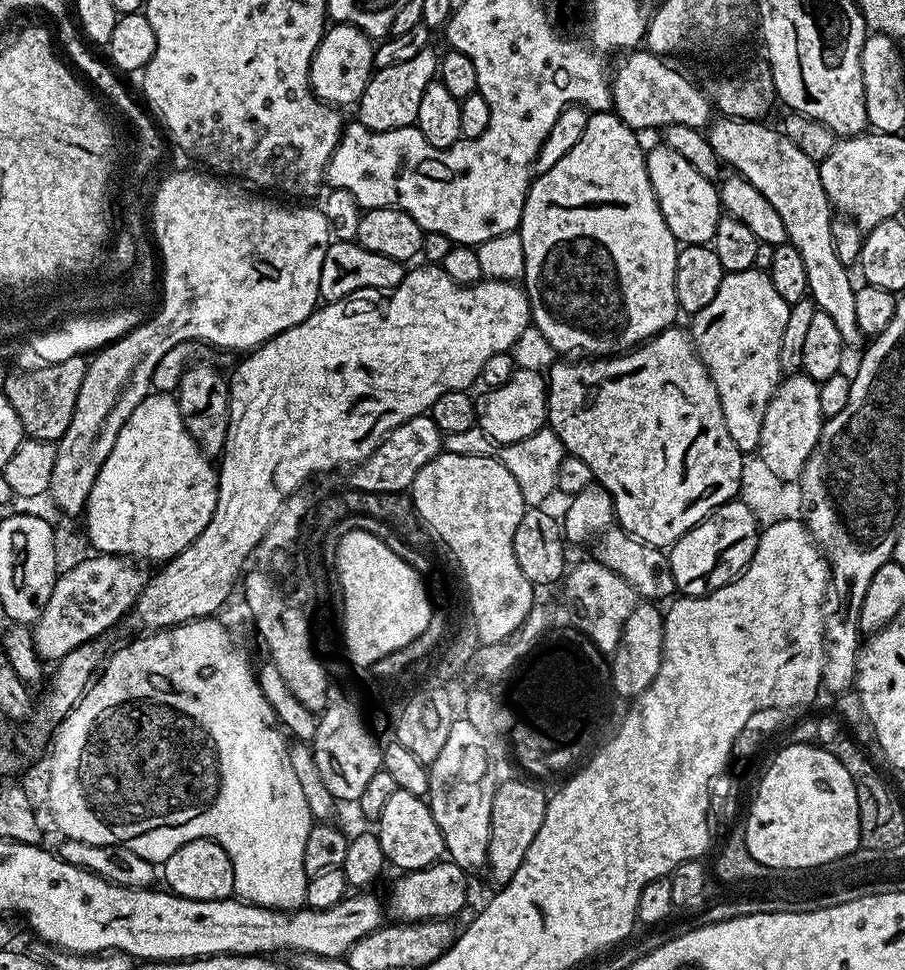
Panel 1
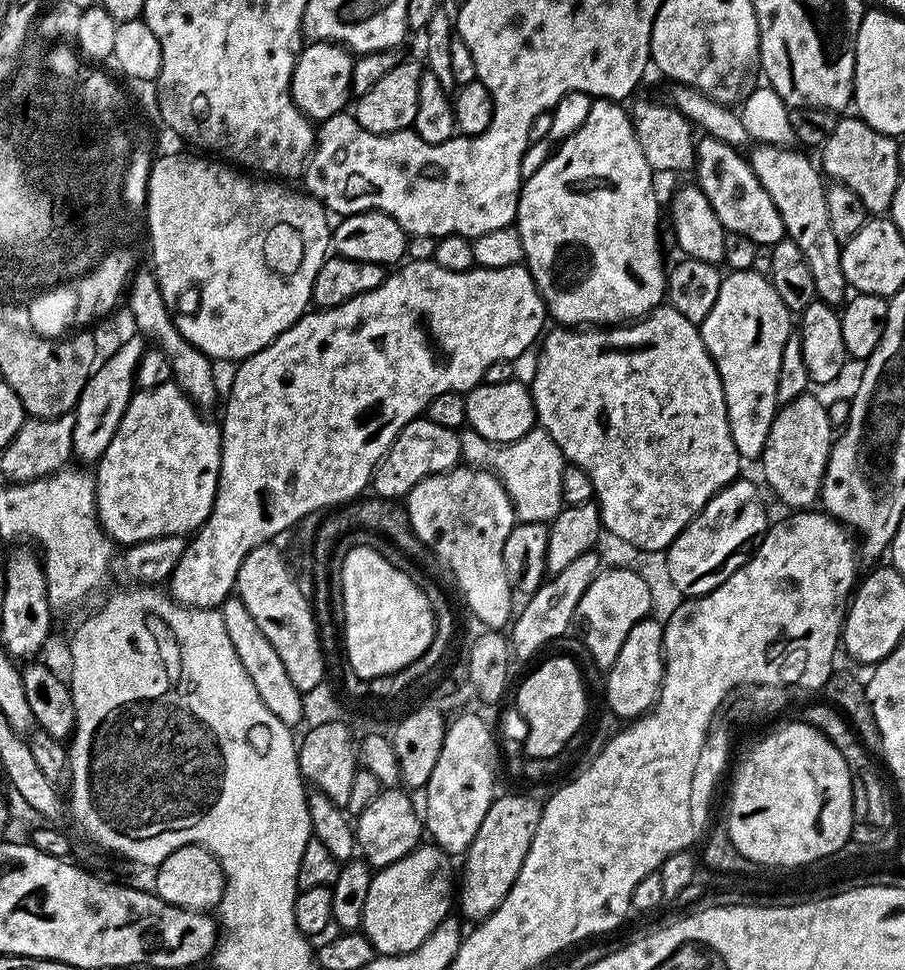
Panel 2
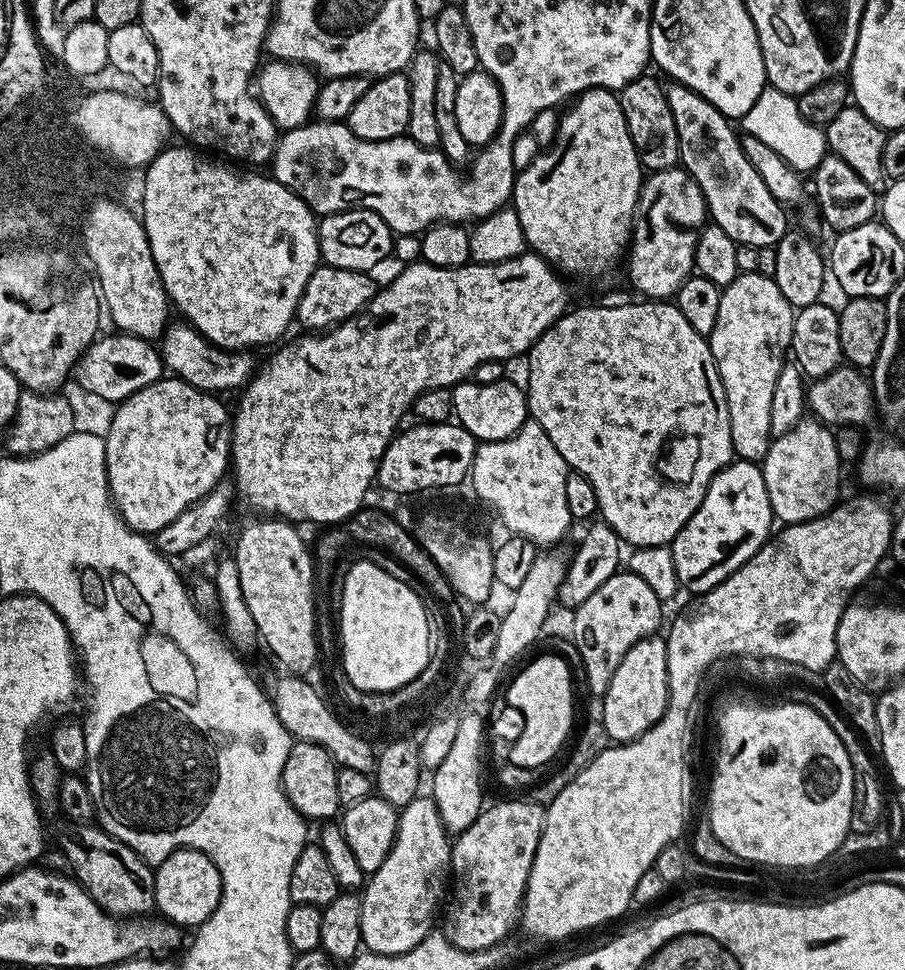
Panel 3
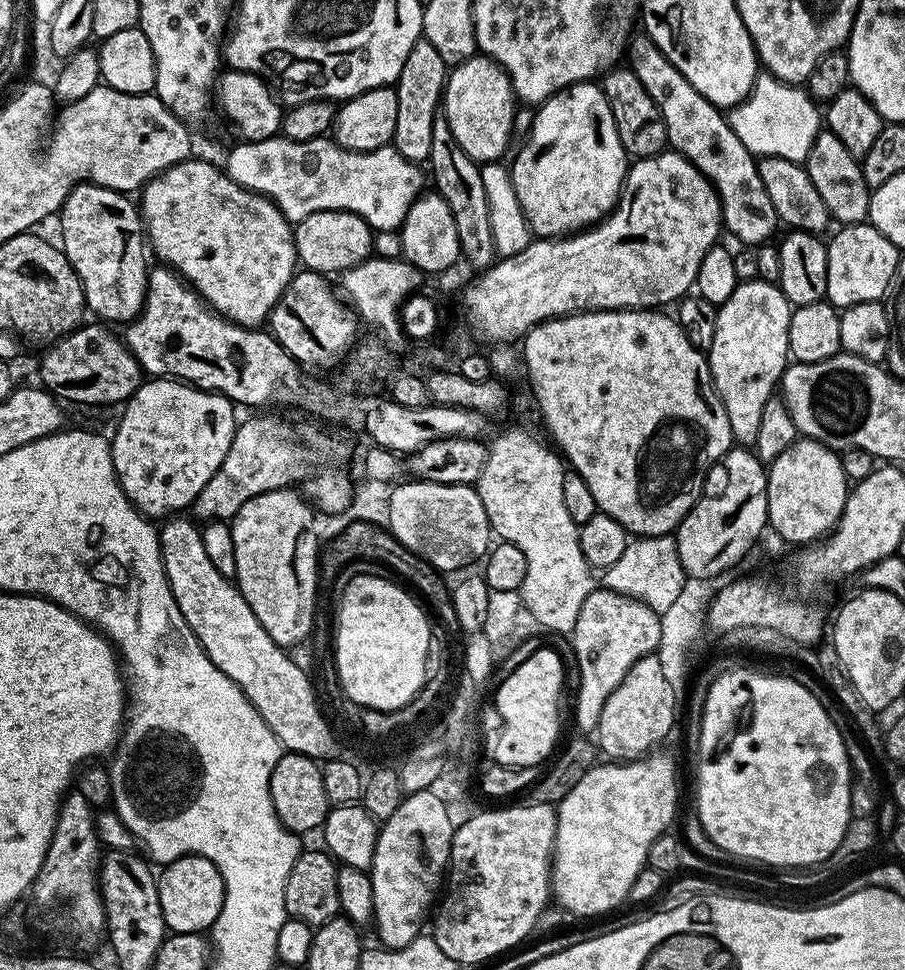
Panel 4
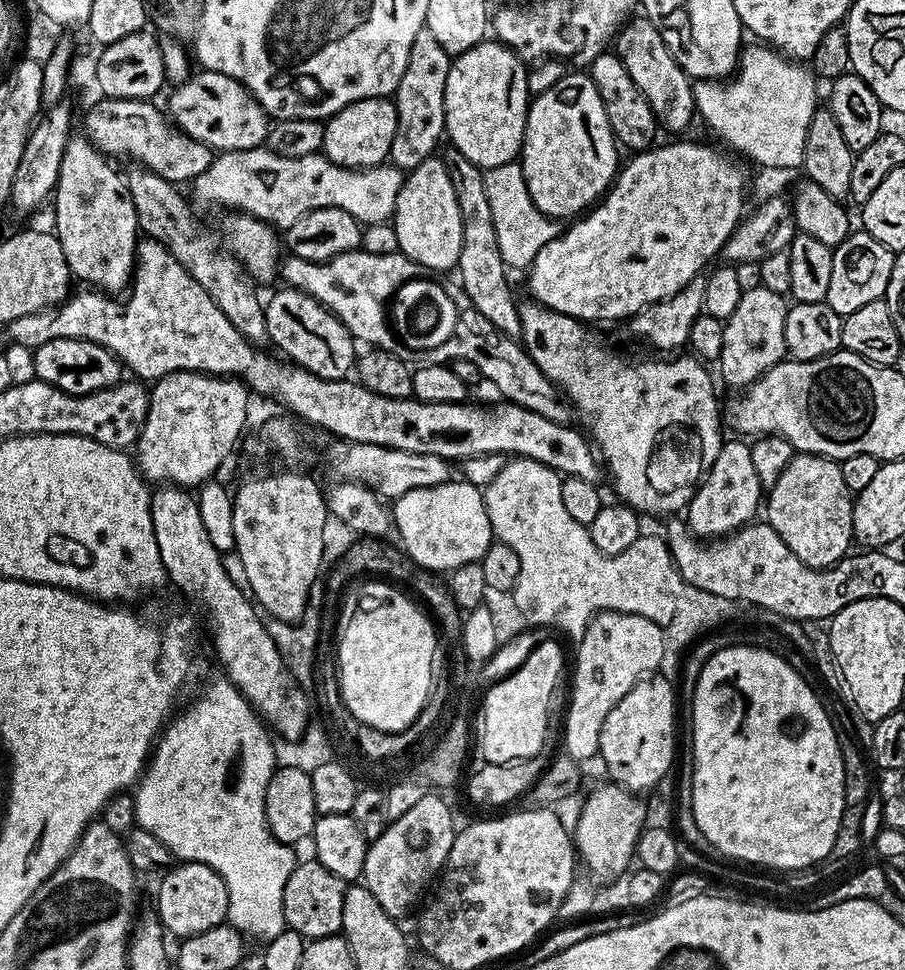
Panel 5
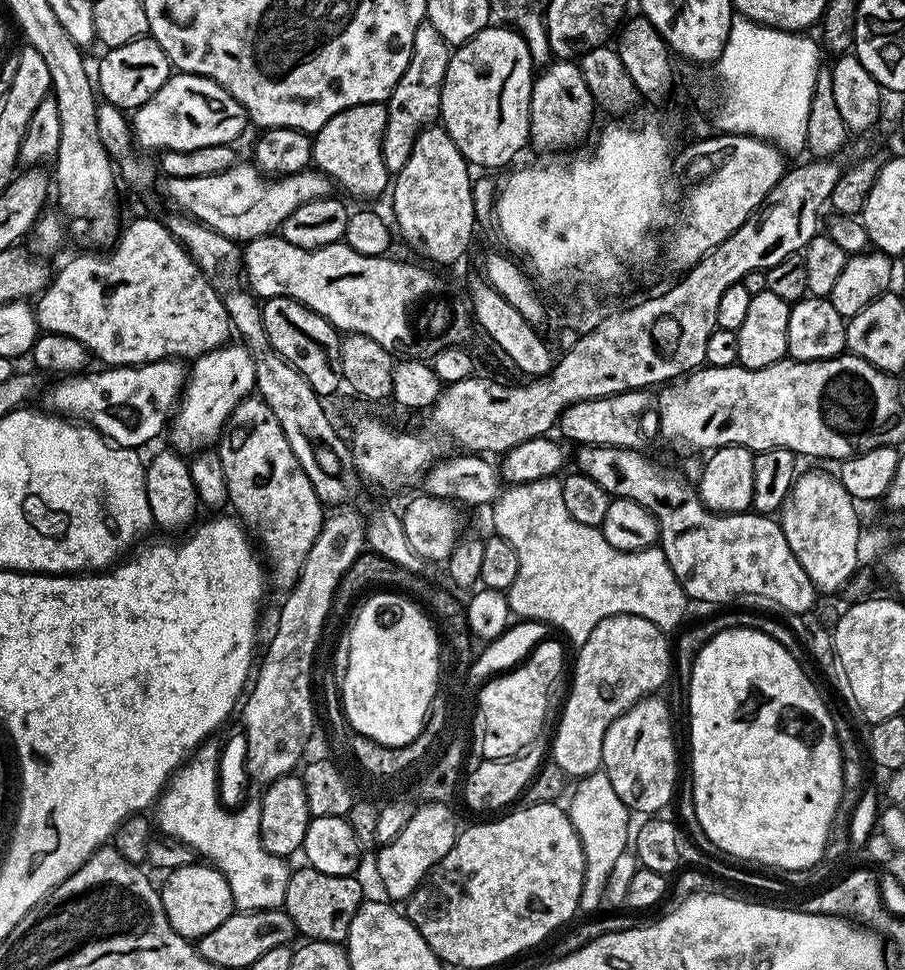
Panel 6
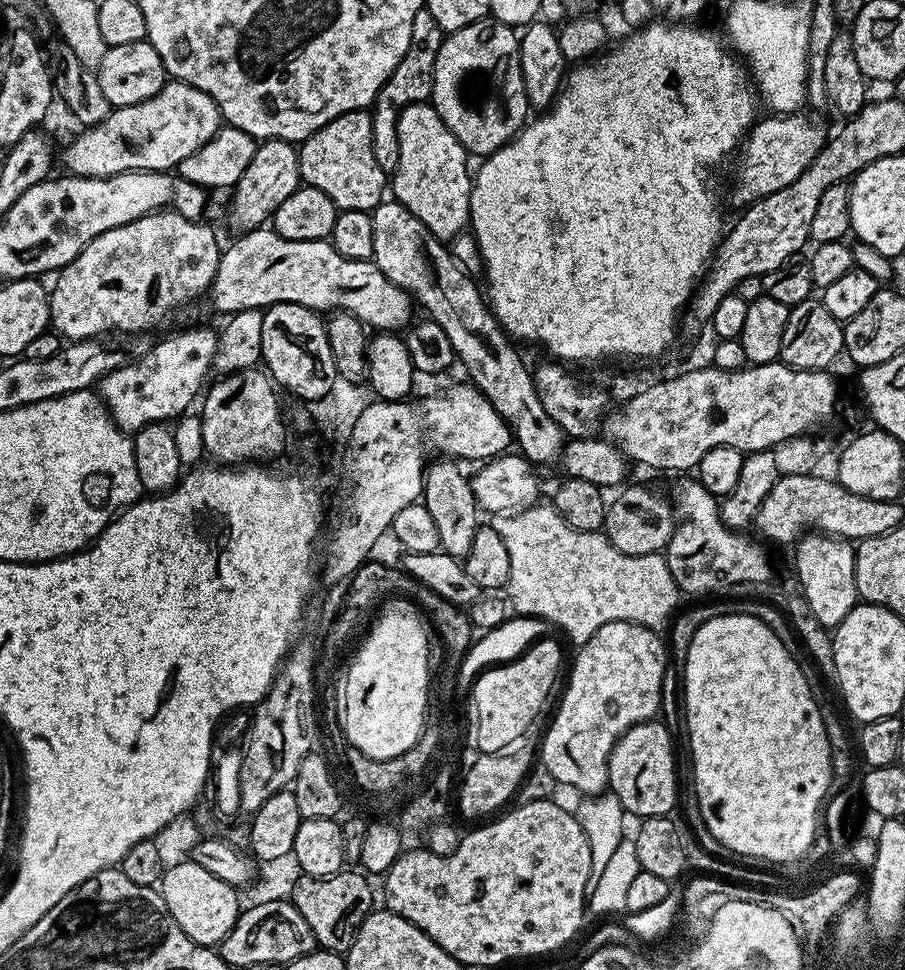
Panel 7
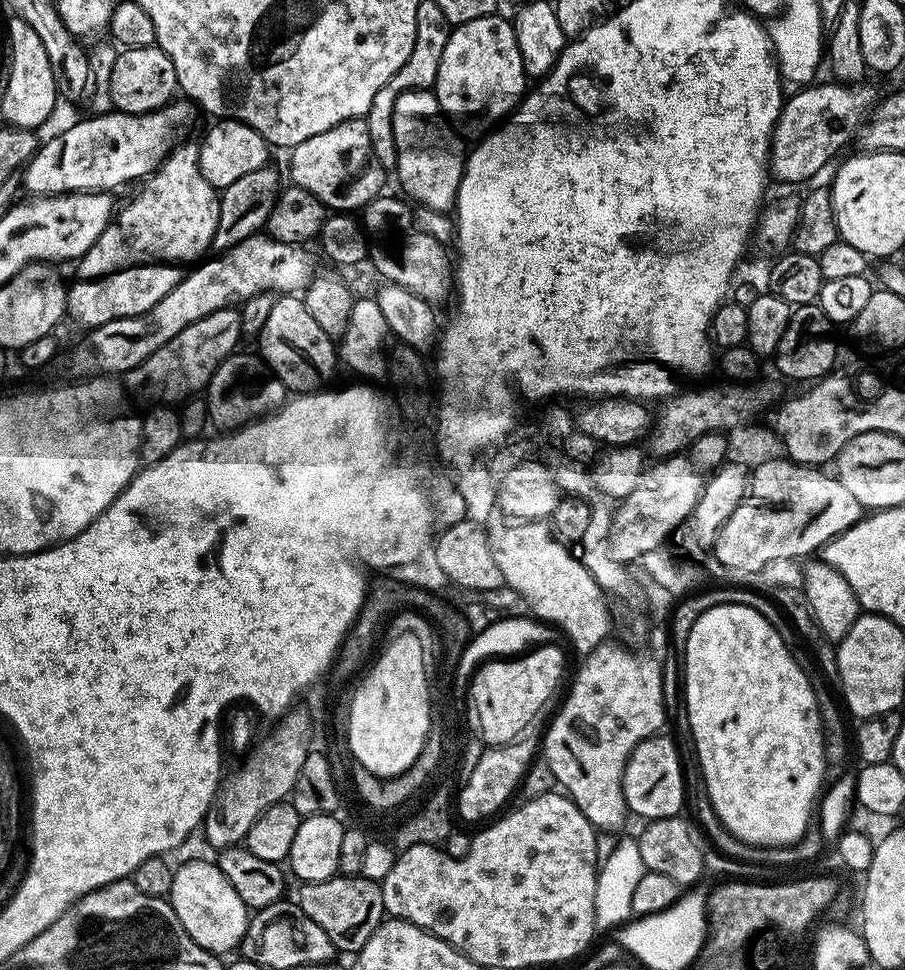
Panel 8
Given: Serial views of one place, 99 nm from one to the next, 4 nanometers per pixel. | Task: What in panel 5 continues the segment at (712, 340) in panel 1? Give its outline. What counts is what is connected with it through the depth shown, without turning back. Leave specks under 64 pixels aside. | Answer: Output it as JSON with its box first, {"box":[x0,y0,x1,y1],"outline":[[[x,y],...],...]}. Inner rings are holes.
{"box":[718,286,789,390],"outline":[[[763,286],[754,290],[746,290],[742,298],[738,298],[738,307],[734,314],[724,321],[722,334],[722,354],[718,361],[720,376],[732,390],[743,390],[749,384],[755,384],[760,377],[773,366],[785,359],[784,327],[789,305],[784,304],[785,297]]]}

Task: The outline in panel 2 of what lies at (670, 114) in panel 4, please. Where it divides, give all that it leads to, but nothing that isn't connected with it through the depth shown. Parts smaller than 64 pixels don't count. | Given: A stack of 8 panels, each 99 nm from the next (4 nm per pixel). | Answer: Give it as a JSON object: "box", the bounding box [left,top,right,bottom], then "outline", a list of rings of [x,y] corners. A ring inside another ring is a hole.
{"box":[695,134,786,246],"outline":[[[707,134],[701,135],[696,140],[695,183],[702,194],[706,194],[710,206],[714,206],[714,214],[718,214],[718,222],[722,222],[725,233],[745,235],[757,246],[774,245],[786,236],[780,212],[770,194],[766,194],[762,182],[758,182],[751,163],[740,155],[726,142]]]}

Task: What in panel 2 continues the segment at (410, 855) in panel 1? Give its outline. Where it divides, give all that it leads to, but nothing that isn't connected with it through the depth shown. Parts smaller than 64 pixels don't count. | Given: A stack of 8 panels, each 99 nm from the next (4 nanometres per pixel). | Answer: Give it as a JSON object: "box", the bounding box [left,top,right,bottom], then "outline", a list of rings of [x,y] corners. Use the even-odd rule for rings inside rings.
{"box":[354,787,425,870],"outline":[[[403,787],[384,788],[362,810],[362,814],[355,817],[354,831],[356,833],[356,847],[359,855],[367,860],[369,868],[379,870],[390,866],[391,863],[398,862],[399,859],[406,858],[411,851],[422,844],[425,835],[425,823],[418,808],[412,805],[409,793]]]}

